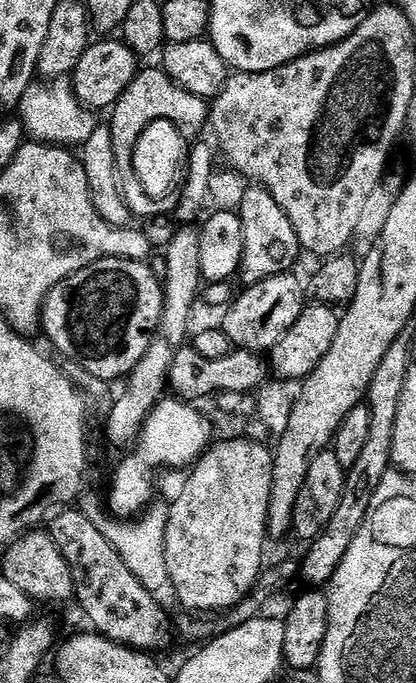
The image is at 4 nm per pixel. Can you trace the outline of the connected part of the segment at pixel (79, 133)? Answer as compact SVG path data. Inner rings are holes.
M66 76L34 82L23 95L18 109L18 118L31 141L67 148L81 147L95 135L98 127L95 116L80 103L73 81Z

